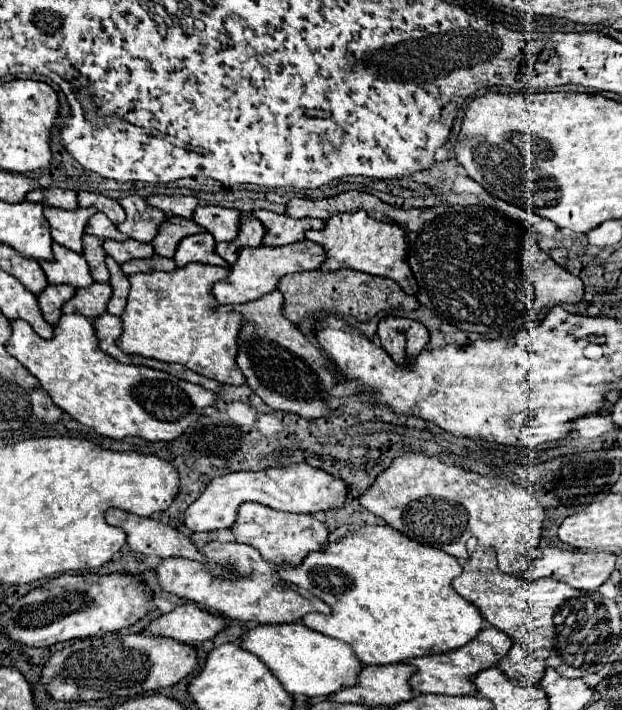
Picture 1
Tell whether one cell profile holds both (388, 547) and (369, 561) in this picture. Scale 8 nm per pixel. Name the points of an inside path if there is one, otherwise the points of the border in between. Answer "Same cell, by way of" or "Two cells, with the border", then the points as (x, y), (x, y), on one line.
Same cell, by way of (370, 558)

